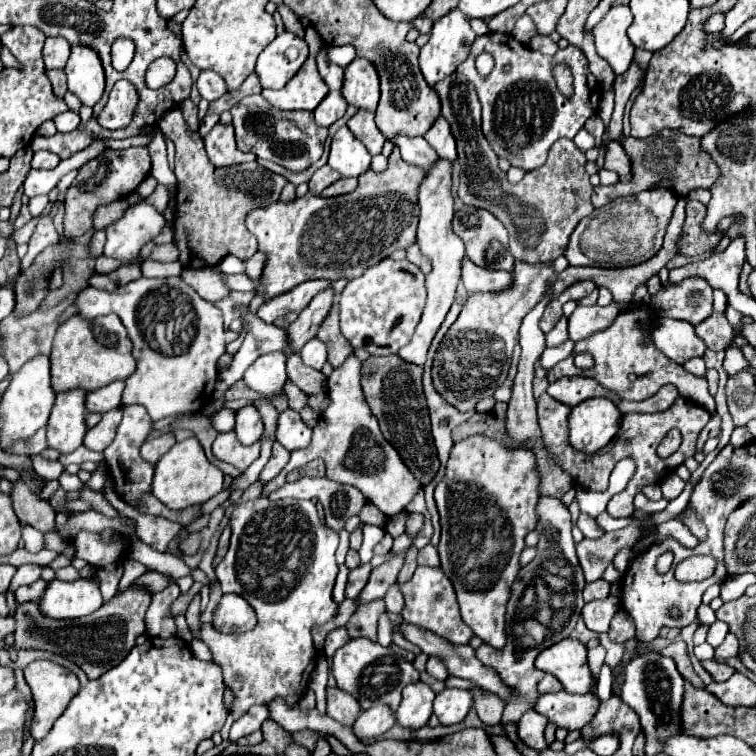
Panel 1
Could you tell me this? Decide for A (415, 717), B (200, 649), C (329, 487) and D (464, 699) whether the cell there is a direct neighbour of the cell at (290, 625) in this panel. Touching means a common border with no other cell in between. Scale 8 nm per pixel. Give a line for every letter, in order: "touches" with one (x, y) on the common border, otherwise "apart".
A: apart
B: touches (207, 646)
C: touches (280, 498)
D: apart

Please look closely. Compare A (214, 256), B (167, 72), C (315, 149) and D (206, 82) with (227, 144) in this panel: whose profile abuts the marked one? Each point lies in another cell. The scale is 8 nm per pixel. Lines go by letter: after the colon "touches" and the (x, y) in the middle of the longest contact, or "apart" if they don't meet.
A: touches (221, 167)
B: apart
C: touches (238, 146)
D: apart

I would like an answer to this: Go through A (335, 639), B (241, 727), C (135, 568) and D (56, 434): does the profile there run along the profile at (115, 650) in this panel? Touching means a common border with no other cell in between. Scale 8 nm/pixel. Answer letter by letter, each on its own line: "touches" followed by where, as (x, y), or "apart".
A: apart
B: apart
C: touches (125, 589)
D: apart

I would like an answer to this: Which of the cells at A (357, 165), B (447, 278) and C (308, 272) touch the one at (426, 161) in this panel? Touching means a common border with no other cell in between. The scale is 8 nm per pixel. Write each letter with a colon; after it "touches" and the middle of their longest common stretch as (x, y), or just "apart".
A: apart
B: touches (434, 166)
C: touches (407, 161)

